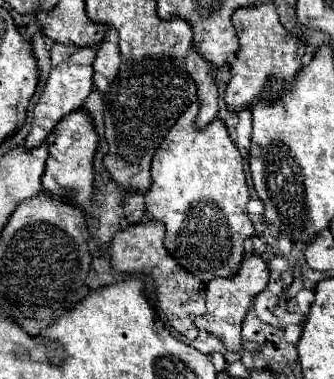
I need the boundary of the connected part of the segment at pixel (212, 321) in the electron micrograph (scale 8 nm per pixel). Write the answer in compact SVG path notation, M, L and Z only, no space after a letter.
M254 253L244 255L240 269L230 277L230 279L212 279L206 287L206 313L194 319L194 325L198 329L206 329L214 333L230 351L238 351L242 347L242 337L240 337L240 323L244 321L248 309L252 307L254 297L264 291L268 283L268 265Z

